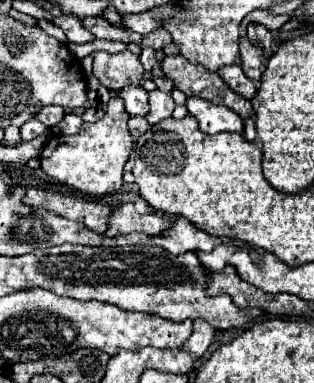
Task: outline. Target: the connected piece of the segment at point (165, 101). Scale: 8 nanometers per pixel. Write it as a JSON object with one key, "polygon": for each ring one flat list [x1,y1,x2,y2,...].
{"polygon":[[155,89,155,91,149,93,149,105,151,105,151,111,147,113,147,121,151,125,155,125,155,123,159,123,159,121,163,121,167,117,171,117,171,113,175,109,173,97,169,93,159,91,159,89]]}

